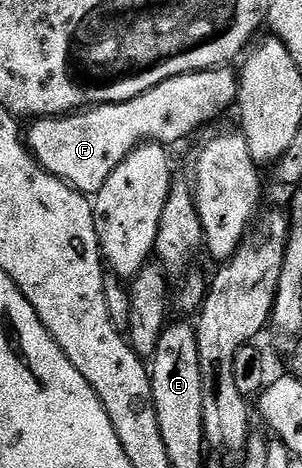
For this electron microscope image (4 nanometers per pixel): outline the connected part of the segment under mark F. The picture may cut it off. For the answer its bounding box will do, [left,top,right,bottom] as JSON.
[26,66,240,197]

